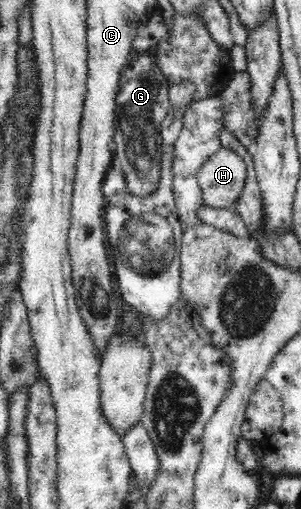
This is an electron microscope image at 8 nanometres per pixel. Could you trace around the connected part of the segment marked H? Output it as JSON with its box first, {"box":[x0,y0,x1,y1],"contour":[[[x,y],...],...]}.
{"box":[197,147,246,209],"contour":[[[221,147],[197,173],[204,203],[216,209],[232,208],[246,176],[245,161],[231,149]]]}

